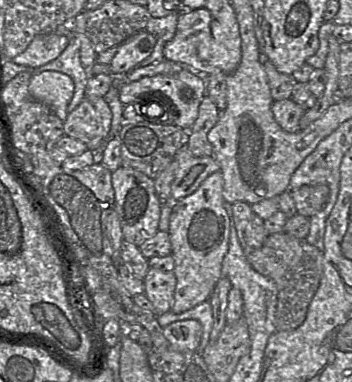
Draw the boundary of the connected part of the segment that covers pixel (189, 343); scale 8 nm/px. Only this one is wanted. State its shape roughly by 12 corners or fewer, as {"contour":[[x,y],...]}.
{"contour":[[174,321],[163,335],[176,351],[195,351],[202,325]]}

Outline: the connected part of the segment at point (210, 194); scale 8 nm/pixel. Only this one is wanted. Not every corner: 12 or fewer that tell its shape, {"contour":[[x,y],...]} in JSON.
{"contour":[[221,171],[175,203],[169,311],[209,298],[229,247]]}

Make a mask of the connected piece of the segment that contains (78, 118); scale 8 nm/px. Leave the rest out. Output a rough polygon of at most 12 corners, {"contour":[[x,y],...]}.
{"contour":[[105,96],[85,97],[67,113],[64,133],[88,150],[104,144],[112,123]]}

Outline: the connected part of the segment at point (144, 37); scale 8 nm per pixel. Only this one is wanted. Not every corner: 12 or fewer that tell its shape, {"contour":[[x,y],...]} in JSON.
{"contour":[[141,30],[118,47],[109,69],[125,75],[153,53]]}

